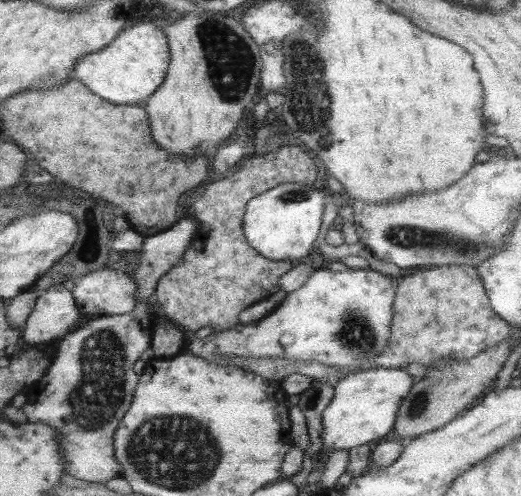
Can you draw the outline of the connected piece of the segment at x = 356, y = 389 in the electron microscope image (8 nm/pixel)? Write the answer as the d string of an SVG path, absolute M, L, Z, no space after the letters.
M375 367L343 375L333 387L330 403L321 416L323 449L346 449L370 444L395 427L397 408L412 387L414 378L405 370Z

